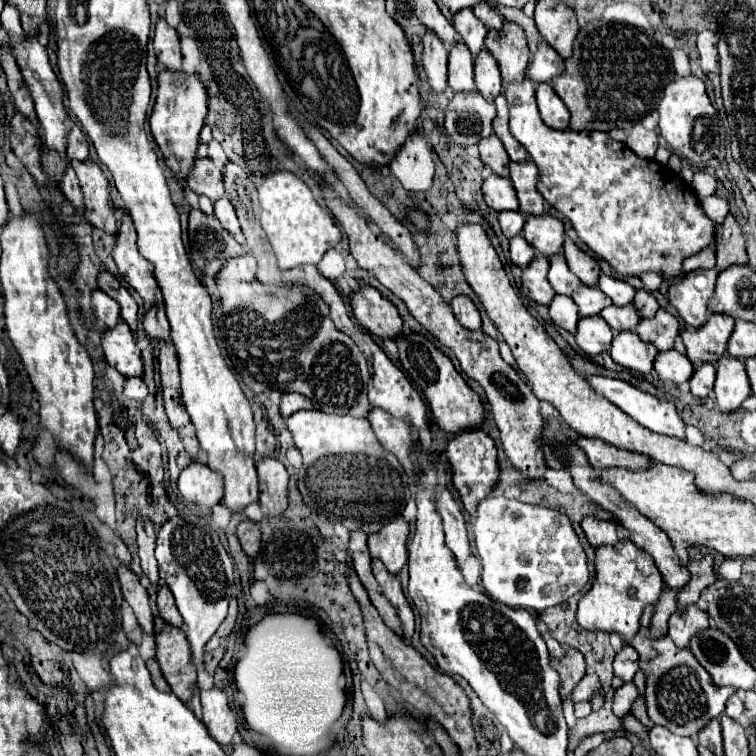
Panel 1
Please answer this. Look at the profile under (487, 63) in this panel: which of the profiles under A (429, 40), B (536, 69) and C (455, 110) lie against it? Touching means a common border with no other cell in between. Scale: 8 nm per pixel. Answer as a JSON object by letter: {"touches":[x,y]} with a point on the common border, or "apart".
{"A":"apart","B":"apart","C":{"touches":[483,96]}}

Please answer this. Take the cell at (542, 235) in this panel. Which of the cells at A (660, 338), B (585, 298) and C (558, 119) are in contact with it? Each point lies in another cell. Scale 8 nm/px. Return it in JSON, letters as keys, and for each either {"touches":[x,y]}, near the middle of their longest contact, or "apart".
{"A":"apart","B":"apart","C":"apart"}

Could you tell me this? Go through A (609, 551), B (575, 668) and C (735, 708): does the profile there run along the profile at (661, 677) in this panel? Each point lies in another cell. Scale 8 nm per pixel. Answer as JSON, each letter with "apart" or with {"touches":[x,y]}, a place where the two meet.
{"A":{"touches":[633,634]},"B":"apart","C":{"touches":[727,700]}}

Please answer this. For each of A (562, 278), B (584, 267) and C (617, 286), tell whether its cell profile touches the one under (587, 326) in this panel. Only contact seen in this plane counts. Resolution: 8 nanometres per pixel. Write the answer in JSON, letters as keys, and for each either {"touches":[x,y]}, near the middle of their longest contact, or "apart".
{"A":"apart","B":"apart","C":"apart"}

